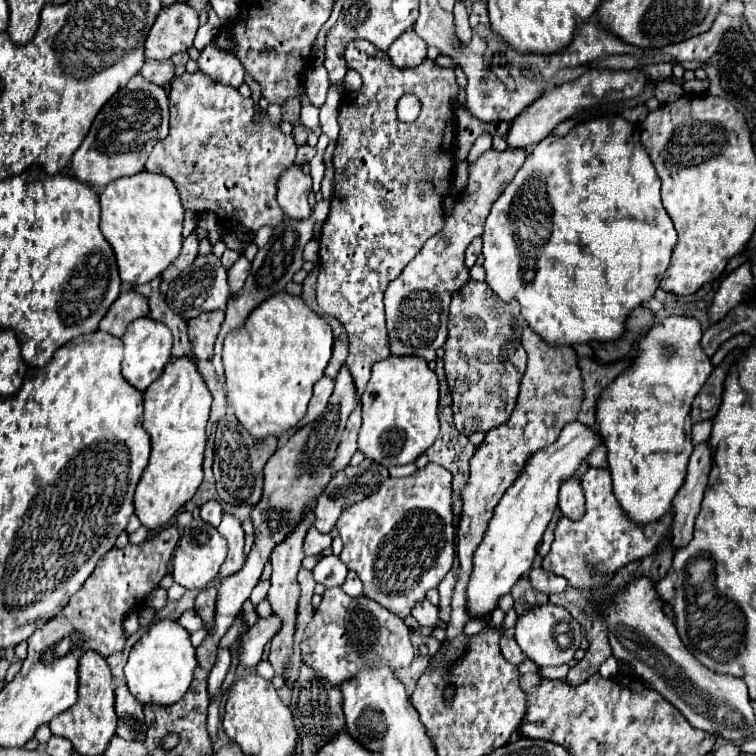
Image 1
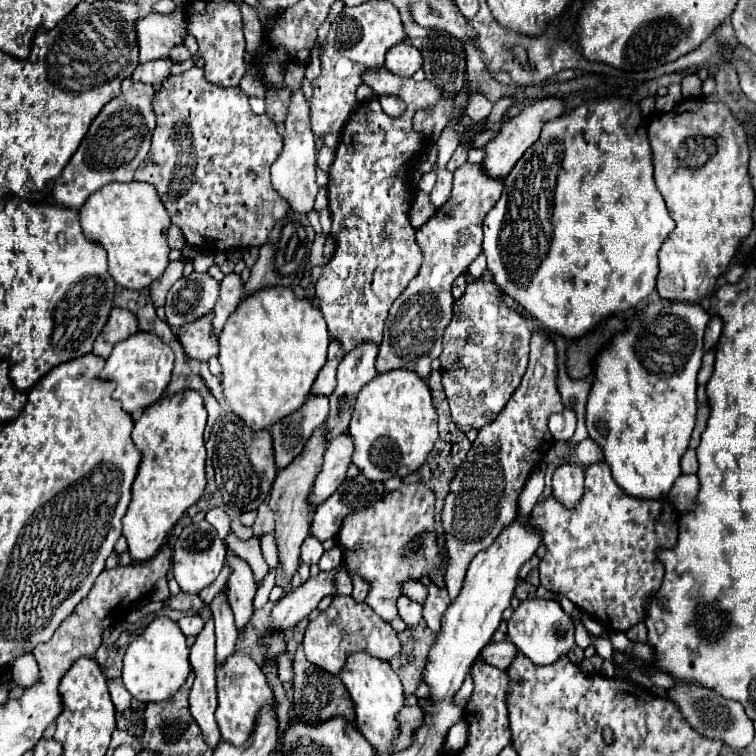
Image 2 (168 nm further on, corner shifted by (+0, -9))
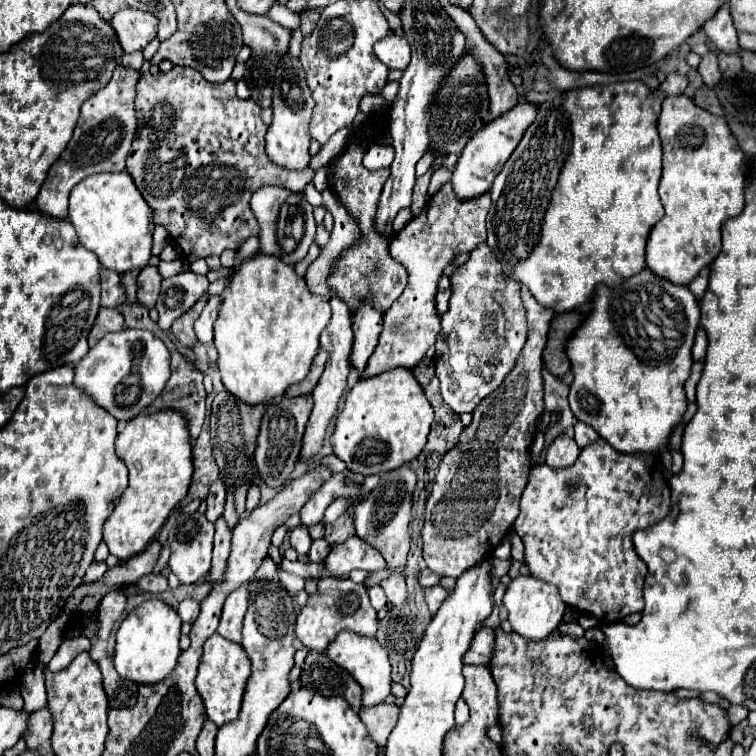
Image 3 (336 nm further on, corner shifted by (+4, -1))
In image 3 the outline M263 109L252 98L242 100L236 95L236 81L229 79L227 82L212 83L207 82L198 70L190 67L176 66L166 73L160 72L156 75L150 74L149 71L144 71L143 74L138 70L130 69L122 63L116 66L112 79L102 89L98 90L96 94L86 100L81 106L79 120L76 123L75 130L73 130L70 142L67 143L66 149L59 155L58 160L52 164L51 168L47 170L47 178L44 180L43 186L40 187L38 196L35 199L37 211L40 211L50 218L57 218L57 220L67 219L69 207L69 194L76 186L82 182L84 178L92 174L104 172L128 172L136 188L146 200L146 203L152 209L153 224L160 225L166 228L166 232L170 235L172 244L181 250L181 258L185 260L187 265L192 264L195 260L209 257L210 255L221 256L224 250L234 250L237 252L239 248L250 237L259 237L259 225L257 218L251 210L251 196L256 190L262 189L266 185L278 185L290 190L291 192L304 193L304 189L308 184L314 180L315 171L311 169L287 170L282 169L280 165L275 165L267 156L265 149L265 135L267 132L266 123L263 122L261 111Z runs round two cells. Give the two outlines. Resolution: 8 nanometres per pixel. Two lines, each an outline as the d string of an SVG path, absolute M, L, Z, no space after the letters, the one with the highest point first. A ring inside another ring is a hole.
M118 64L110 82L82 104L70 142L47 170L47 178L35 199L37 211L57 220L67 219L69 194L76 184L92 174L125 171L126 155L138 130L134 98L140 74Z
M176 66L166 73L160 72L156 75L144 71L140 74L136 86L136 95L134 98L135 110L137 114L138 130L130 148L130 152L126 155L125 172L130 174L136 188L146 200L146 203L152 209L153 224L166 228L166 232L170 235L172 244L181 250L181 258L185 260L187 265L192 264L195 260L209 257L210 255L221 256L224 250L234 250L237 252L239 248L250 237L259 237L259 225L257 218L251 210L251 196L256 190L262 189L266 185L278 185L290 190L291 192L304 193L304 189L314 180L315 171L311 169L287 170L282 169L280 165L275 165L267 156L265 149L265 135L267 132L266 123L263 122L261 111L263 110L252 98L242 100L236 95L236 81L229 79L227 82L212 83L207 82L198 70L190 67Z

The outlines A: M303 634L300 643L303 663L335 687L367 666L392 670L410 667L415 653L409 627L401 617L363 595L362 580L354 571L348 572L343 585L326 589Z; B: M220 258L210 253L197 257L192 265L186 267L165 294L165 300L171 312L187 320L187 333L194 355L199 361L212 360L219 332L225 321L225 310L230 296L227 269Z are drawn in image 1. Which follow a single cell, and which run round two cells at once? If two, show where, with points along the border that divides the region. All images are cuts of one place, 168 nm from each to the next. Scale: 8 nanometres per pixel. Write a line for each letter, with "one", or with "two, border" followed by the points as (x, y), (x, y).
A: two, border (341, 586), (351, 596), (362, 595)
B: two, border (224, 311), (218, 308), (202, 311), (187, 320)

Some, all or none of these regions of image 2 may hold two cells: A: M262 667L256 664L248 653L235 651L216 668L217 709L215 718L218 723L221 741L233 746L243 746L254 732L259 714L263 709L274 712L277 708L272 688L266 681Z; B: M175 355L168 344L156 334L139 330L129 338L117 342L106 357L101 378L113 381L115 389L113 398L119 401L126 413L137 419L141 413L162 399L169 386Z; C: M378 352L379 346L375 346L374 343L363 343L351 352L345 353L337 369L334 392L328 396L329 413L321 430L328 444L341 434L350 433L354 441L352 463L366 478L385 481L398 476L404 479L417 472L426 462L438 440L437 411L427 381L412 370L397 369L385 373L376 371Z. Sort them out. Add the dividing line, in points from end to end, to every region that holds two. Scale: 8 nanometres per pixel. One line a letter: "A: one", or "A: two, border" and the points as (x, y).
A: one
B: one
C: two, border (378, 372), (357, 394), (356, 403), (353, 406), (347, 429), (348, 432)

